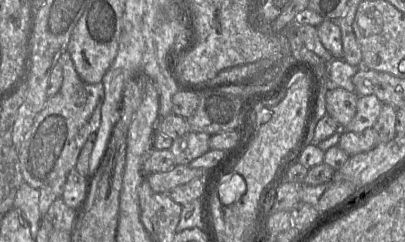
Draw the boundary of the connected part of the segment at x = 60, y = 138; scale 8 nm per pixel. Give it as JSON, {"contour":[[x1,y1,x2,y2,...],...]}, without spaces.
{"contour":[[67,51,58,61,63,70,62,86,56,95,47,99,18,149,23,181,38,190,60,176,67,176,75,169,81,149,88,137,92,133,96,134,101,123,103,84,89,84,82,81]]}

